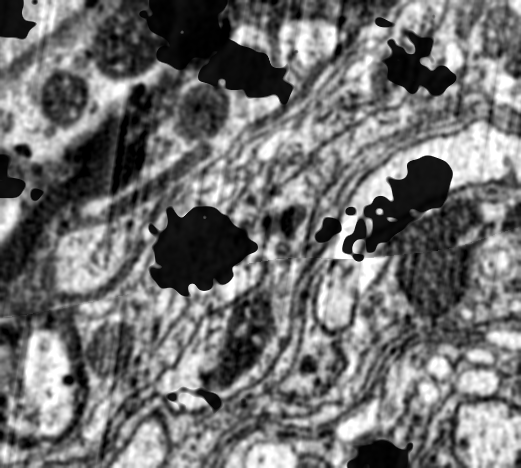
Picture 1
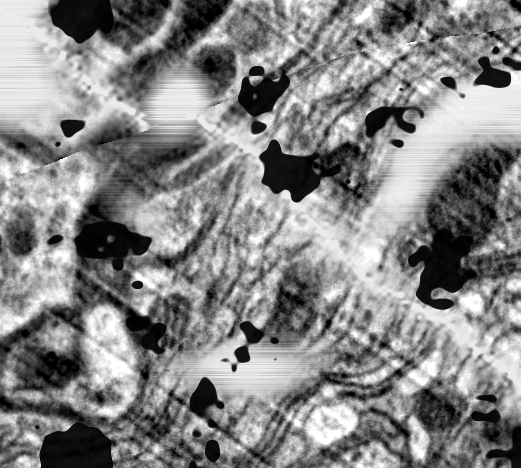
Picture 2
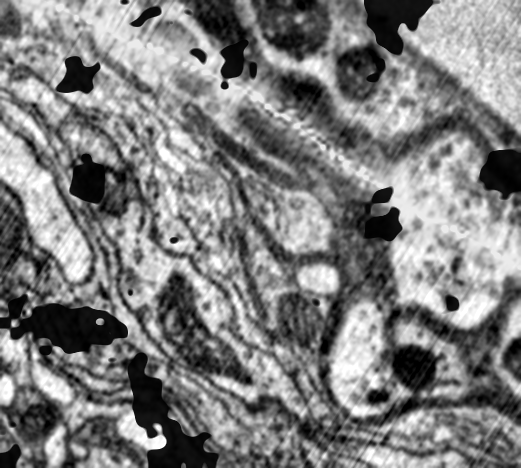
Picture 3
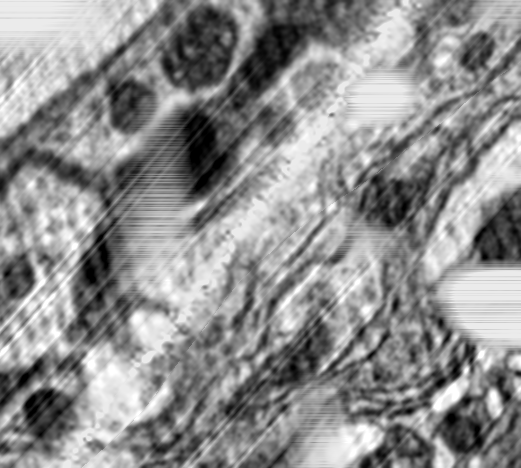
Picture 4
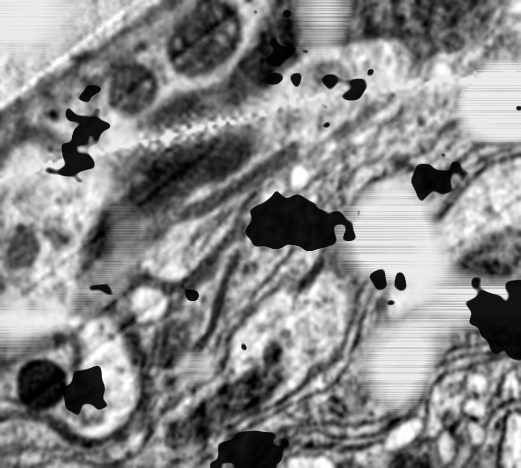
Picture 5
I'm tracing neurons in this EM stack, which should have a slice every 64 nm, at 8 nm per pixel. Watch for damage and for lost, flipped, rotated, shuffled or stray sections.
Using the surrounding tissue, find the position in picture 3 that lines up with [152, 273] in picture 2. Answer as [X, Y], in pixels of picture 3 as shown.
[316, 272]

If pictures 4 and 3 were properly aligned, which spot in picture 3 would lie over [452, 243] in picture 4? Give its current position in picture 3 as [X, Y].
[50, 232]

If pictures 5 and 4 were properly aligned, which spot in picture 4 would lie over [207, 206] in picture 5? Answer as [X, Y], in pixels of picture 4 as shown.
[199, 223]

